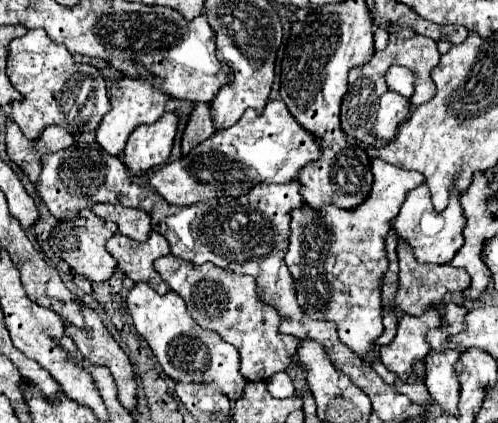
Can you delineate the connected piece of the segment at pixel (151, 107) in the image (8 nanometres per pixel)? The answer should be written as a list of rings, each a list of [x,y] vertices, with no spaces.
[[[121,78],[115,80],[111,90],[109,90],[109,98],[111,98],[111,110],[103,116],[97,132],[95,132],[95,140],[101,144],[101,148],[113,156],[121,156],[125,142],[129,138],[129,134],[139,126],[139,124],[153,124],[163,112],[165,112],[165,104],[167,104],[167,96],[157,92],[155,88],[155,80],[133,80],[133,78]]]

